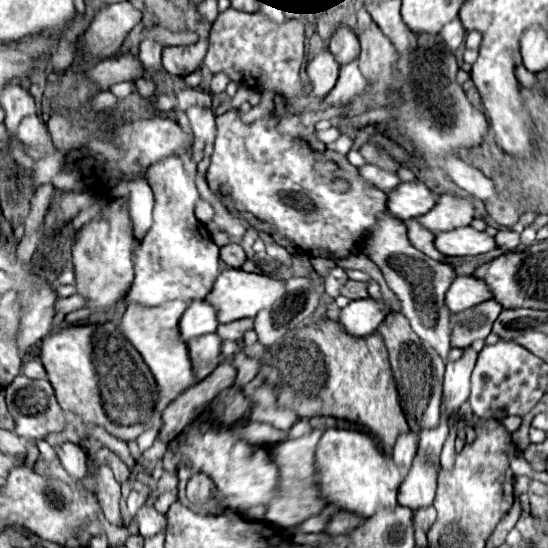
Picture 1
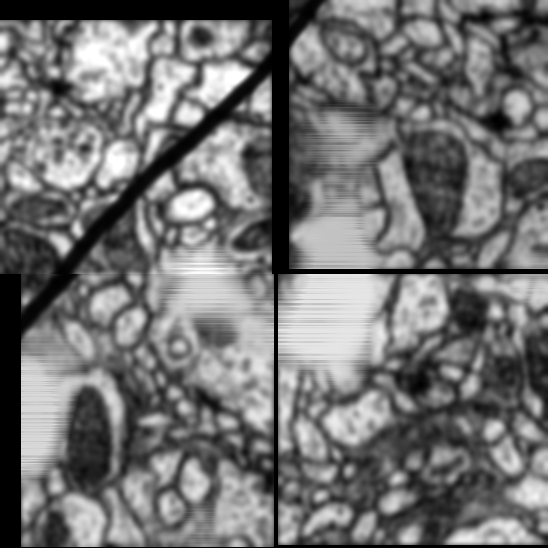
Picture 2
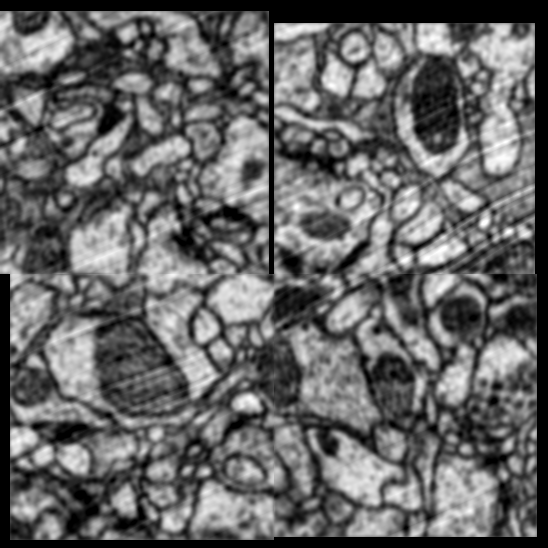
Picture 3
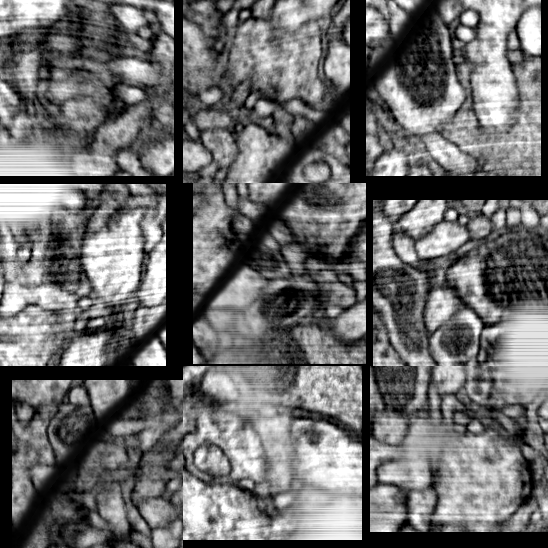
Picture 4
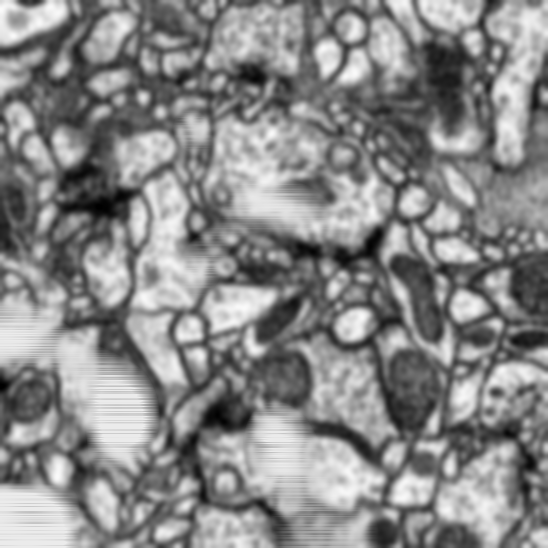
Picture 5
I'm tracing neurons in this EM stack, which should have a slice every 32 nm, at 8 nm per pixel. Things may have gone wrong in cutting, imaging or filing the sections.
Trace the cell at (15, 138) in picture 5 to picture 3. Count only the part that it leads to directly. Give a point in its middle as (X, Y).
(4, 124)

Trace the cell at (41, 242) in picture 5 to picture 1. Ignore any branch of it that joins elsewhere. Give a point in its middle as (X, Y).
(29, 245)

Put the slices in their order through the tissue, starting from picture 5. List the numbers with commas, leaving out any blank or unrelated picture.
5, 1, 2, 4, 3

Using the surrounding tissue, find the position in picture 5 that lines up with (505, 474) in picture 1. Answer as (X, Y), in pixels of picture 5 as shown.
(517, 484)

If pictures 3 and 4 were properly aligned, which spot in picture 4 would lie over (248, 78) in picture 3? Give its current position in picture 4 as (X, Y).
(253, 88)

